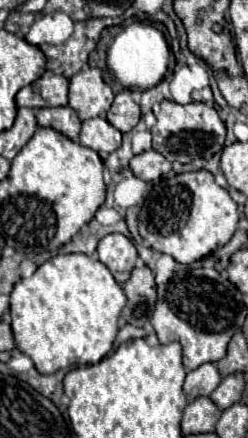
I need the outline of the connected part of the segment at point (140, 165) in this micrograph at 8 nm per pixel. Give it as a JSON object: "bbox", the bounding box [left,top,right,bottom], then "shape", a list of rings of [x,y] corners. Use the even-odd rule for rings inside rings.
{"bbox":[129,149,171,181],"shape":[[[149,149],[141,155],[135,155],[131,159],[129,167],[143,181],[157,181],[161,175],[171,171],[171,163],[165,161],[165,157],[161,157],[161,153],[153,151],[153,149]]]}

